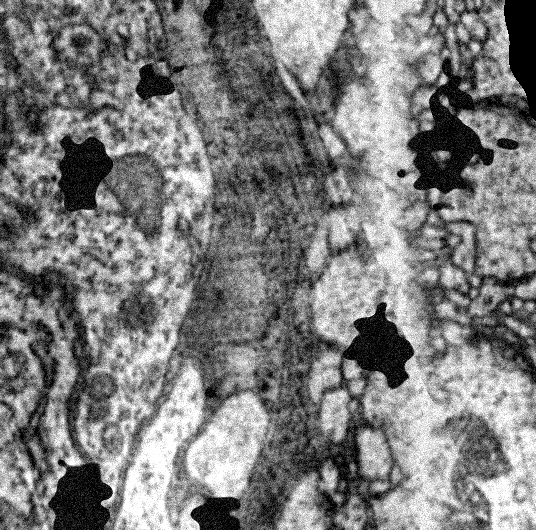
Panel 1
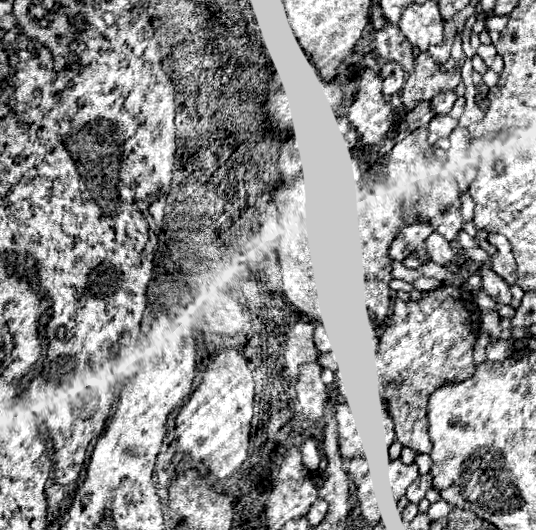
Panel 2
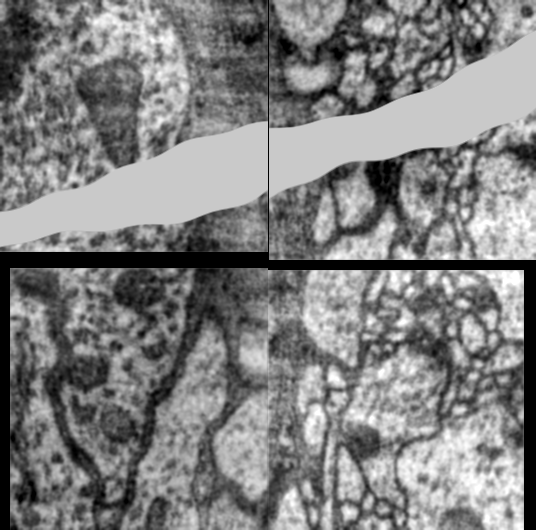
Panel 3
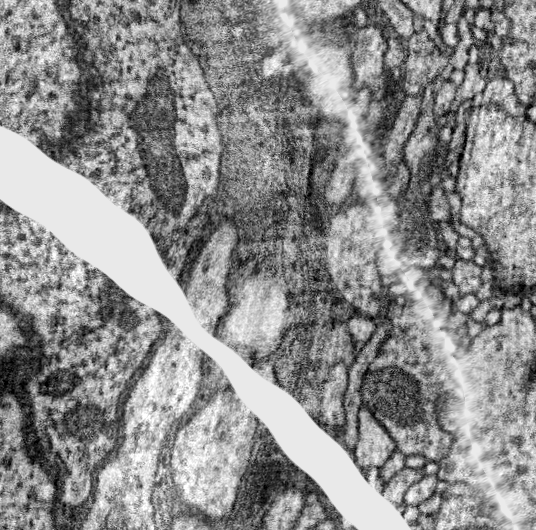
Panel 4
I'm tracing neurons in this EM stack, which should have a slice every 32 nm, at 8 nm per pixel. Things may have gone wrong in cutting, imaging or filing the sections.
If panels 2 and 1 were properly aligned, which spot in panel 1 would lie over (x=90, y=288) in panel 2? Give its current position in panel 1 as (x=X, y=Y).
(x=122, y=318)

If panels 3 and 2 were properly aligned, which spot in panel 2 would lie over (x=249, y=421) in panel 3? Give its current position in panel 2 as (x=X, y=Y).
(x=216, y=392)

